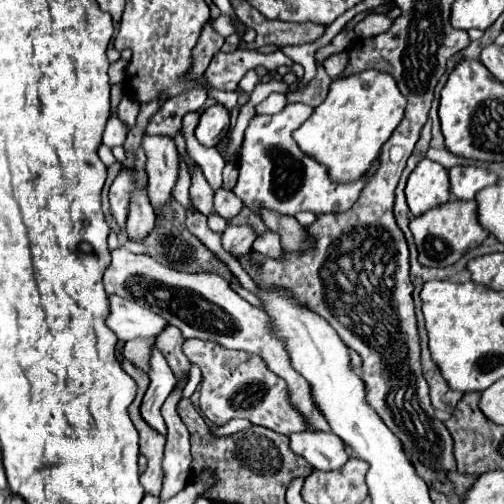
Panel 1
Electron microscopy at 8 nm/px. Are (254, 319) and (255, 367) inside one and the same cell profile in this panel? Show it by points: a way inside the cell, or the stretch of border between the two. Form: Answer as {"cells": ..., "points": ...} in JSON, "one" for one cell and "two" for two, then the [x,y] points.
{"cells":"two","points":[[200,339],[213,341],[226,349],[259,355],[264,359],[270,371],[273,371],[278,377],[286,381],[289,400],[294,406]]}

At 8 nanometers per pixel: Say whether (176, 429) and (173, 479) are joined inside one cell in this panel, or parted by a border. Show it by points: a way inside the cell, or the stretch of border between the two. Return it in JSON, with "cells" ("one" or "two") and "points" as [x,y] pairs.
{"cells":"one","points":[[175,454]]}

